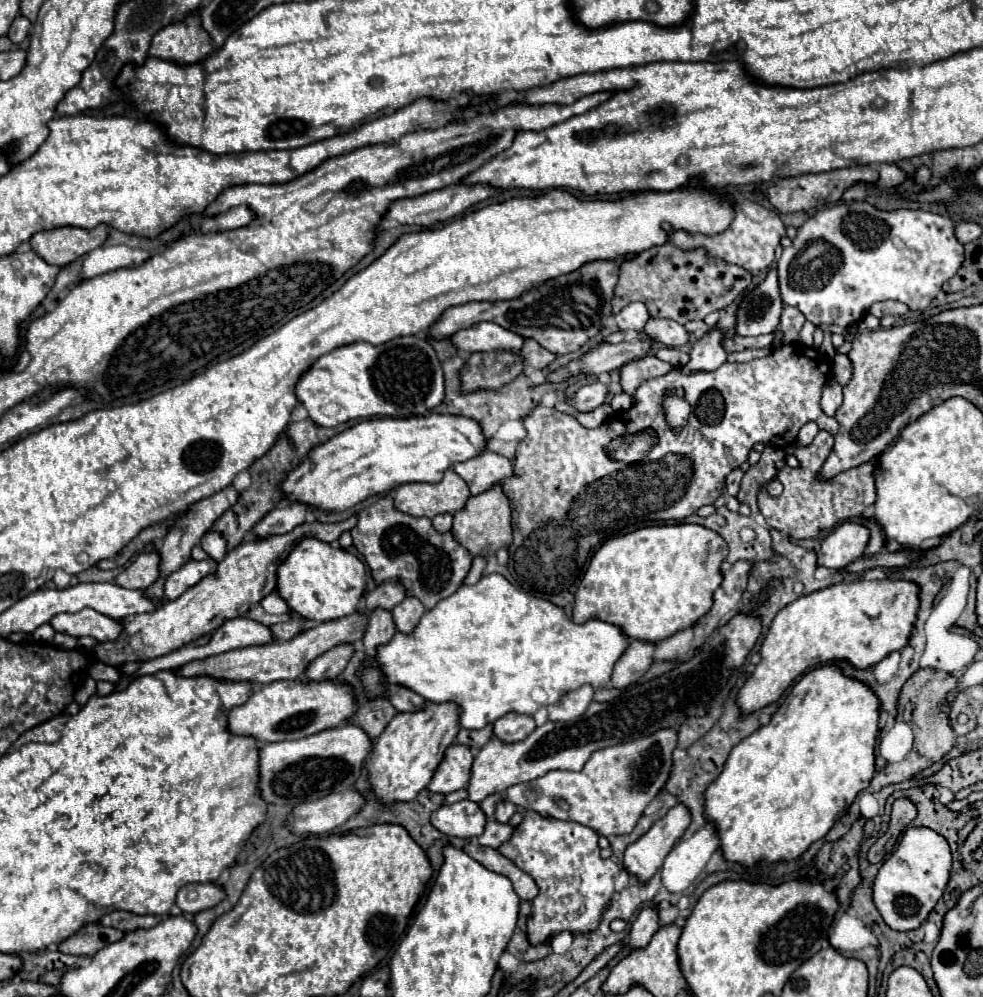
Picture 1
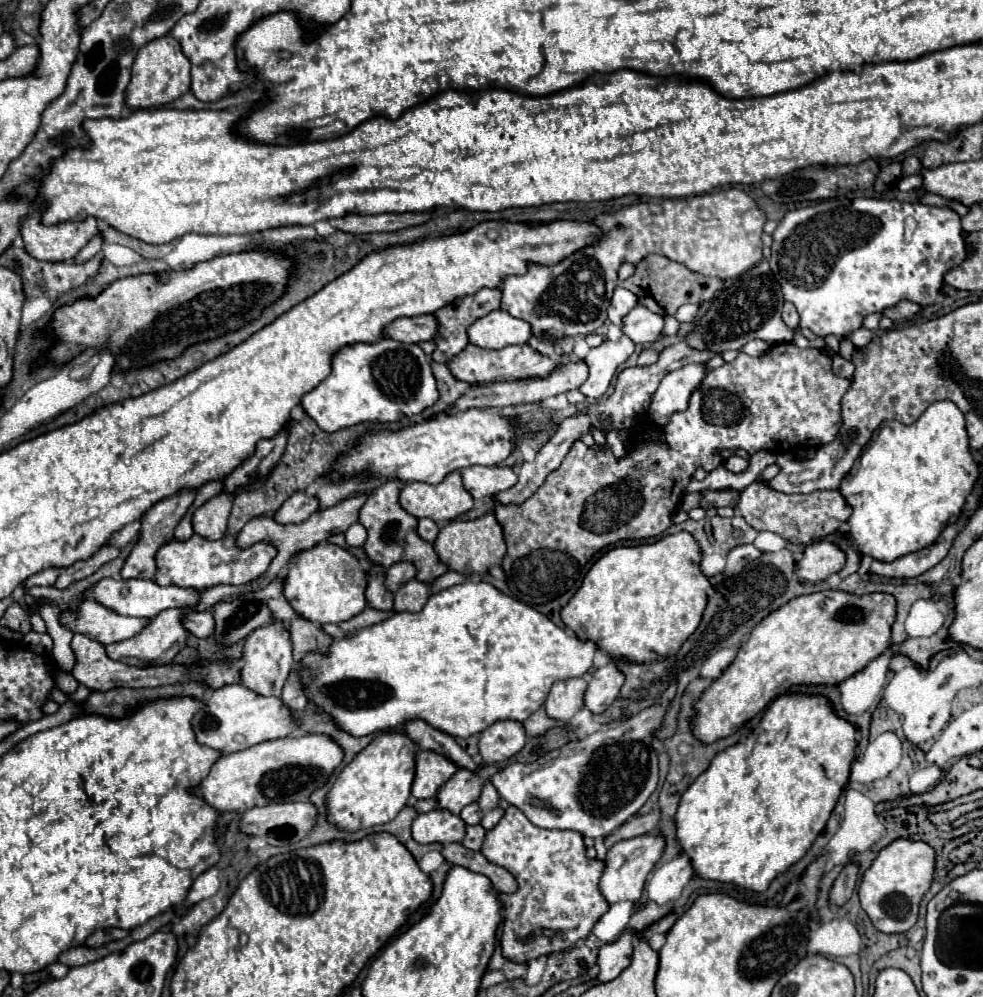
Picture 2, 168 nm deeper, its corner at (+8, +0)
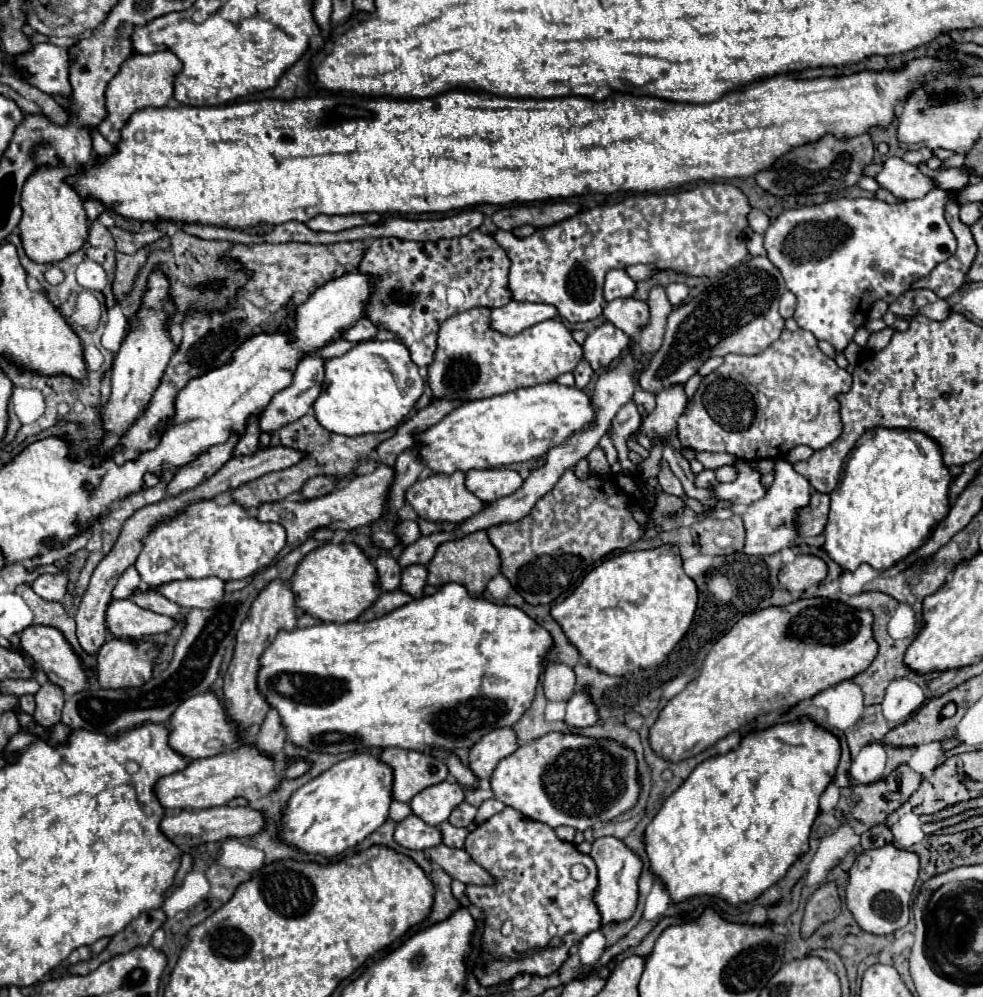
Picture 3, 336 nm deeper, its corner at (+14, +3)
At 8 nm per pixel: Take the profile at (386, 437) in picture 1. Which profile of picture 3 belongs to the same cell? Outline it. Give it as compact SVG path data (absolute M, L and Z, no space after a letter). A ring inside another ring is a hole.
M545 382L545 384L535 384L529 388L517 388L507 394L491 396L491 398L481 398L473 402L465 402L453 412L449 412L439 424L431 426L429 430L421 432L417 442L421 442L421 458L423 462L441 474L453 474L457 470L467 472L473 468L499 468L507 466L513 462L527 462L533 458L539 458L547 454L551 448L557 444L563 444L569 440L573 434L581 432L585 426L595 424L595 414L597 410L593 408L591 396L577 386L563 386L557 382Z

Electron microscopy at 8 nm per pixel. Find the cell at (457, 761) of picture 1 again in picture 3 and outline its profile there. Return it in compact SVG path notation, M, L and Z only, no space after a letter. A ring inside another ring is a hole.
M385 748L379 760L393 770L393 800L397 802L409 802L415 794L433 784L441 784L449 776L445 760L427 752Z

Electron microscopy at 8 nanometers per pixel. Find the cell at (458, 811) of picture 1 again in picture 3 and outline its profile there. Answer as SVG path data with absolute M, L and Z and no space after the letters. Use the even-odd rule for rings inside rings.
M411 814L397 824L393 840L409 850L429 850L441 844L441 834L435 826L429 826L421 818Z

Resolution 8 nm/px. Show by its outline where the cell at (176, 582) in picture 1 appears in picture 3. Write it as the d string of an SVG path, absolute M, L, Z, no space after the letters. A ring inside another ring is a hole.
M199 500L189 504L189 508L181 510L177 516L161 520L149 532L149 536L143 540L143 550L137 556L135 568L147 586L161 586L173 580L207 578L207 576L217 576L225 582L241 580L267 568L273 562L273 558L283 550L283 546L285 546L285 528L281 524L259 522L255 516L249 514L247 508L243 508L237 502L217 504L215 500Z

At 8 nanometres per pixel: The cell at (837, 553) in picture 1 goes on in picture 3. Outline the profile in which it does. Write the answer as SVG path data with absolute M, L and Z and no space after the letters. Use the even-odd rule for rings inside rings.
M797 556L791 564L785 564L779 572L781 588L789 592L801 592L819 584L827 576L827 566L817 556Z

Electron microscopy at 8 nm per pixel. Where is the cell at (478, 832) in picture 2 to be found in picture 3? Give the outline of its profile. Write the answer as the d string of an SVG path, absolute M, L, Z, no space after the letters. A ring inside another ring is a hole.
M443 822L437 826L437 830L441 832L441 842L449 848L463 848L463 842L467 838L467 830L465 828L455 828L449 822Z

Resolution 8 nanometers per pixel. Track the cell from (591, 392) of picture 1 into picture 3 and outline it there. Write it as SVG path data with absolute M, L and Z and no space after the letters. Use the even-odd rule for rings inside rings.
M605 322L597 326L583 342L585 358L589 360L591 368L597 372L601 368L607 368L615 358L621 356L631 344L631 336L615 328L613 324Z

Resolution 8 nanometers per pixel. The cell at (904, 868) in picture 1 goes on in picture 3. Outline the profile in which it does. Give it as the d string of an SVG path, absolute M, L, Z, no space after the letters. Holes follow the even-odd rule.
M893 844L875 850L863 850L849 870L849 884L845 888L847 908L851 910L857 924L869 934L893 934L895 930L903 928L909 922L909 900L913 886L917 882L917 874L919 874L919 858L913 852L899 850Z

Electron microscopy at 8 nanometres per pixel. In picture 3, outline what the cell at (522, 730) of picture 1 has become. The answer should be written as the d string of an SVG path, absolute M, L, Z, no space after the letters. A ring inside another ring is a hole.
M497 728L485 734L469 752L469 768L479 780L489 780L495 766L517 750L517 736L511 728Z

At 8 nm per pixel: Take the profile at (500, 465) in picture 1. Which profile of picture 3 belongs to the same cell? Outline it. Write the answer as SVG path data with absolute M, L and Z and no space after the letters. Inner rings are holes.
M511 468L469 470L465 484L483 502L493 502L519 490L523 486L523 478Z

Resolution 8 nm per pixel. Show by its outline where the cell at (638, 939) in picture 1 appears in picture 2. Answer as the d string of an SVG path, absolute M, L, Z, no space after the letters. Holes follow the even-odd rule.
M627 929L619 935L619 939L615 939L613 943L605 943L599 949L599 981L611 981L615 979L629 963L631 963L631 953L633 953L633 941L637 939L637 933Z

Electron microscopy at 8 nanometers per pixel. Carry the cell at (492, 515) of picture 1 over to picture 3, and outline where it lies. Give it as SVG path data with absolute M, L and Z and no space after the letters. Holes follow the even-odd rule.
M481 530L481 532L469 534L469 536L461 538L461 540L453 540L453 542L441 544L439 550L435 552L435 558L427 566L427 570L429 570L427 584L443 586L447 582L457 582L457 584L463 584L471 596L479 596L479 594L483 594L487 582L493 576L499 574L499 566L501 566L499 552L489 542L487 534Z

